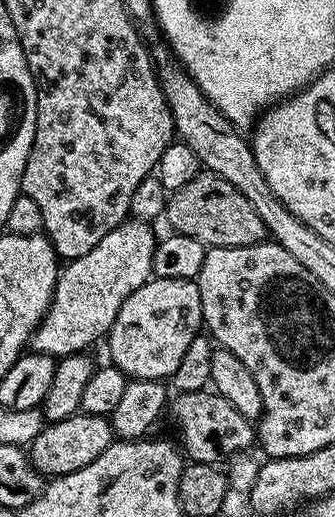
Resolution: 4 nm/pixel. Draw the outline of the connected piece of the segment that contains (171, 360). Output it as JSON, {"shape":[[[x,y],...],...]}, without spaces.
{"shape":[[[156,278],[146,282],[117,312],[105,345],[111,353],[110,365],[116,366],[128,379],[145,380],[170,379],[185,356],[185,348],[193,344],[203,326],[201,292],[198,285],[189,278]]]}

